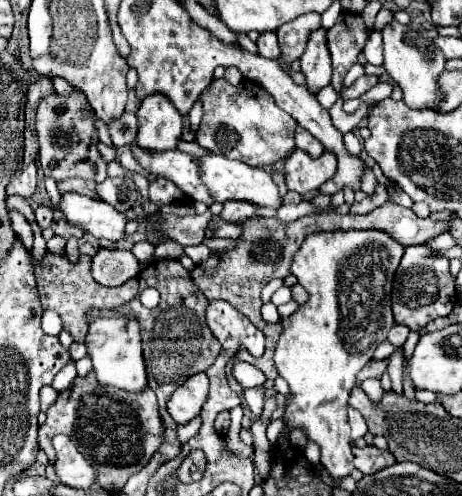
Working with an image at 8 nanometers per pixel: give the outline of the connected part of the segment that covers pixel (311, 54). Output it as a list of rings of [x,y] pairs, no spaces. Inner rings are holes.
[[[315,29],[309,33],[309,41],[301,57],[301,71],[307,77],[307,85],[311,93],[329,85],[331,63],[329,63],[329,47],[327,47],[327,29]]]

